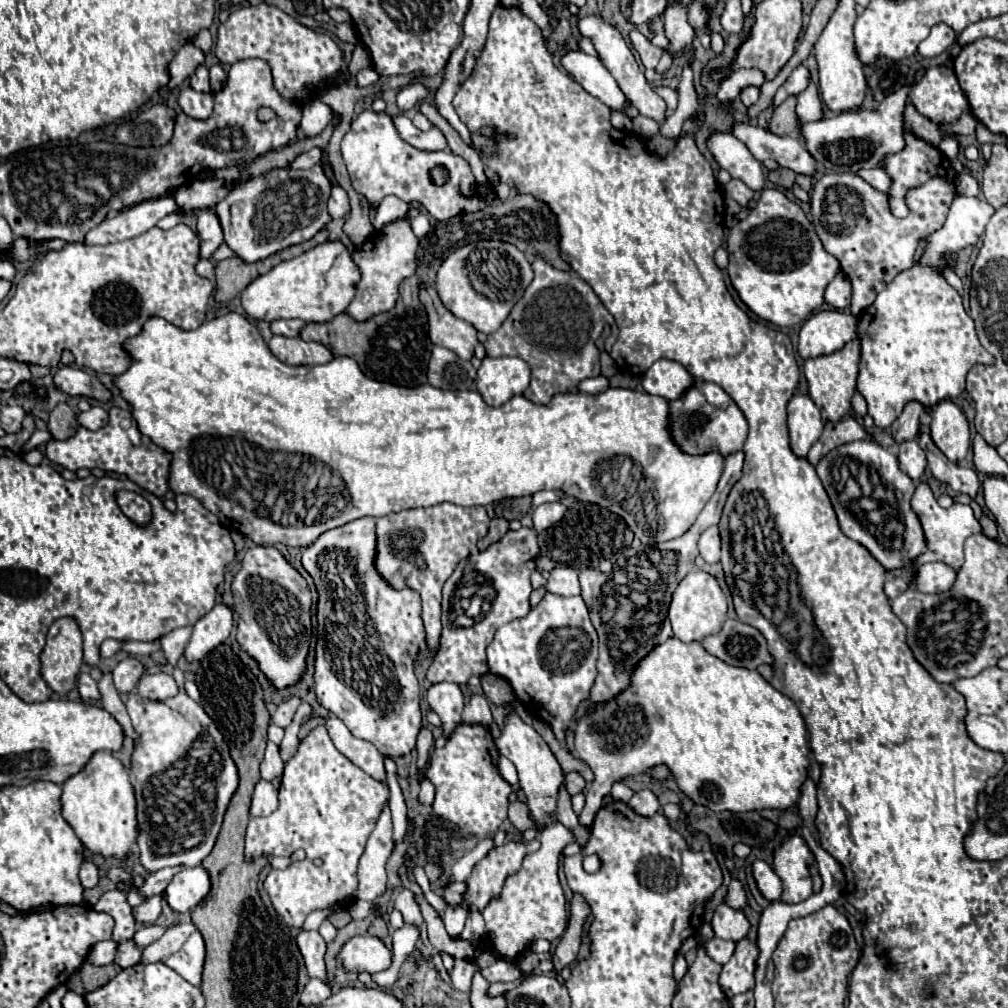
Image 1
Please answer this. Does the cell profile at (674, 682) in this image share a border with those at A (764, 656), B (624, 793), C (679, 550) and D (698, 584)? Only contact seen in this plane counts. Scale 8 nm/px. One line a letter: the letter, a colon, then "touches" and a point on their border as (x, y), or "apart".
A: touches (722, 659)
B: touches (614, 783)
C: touches (630, 673)
D: touches (686, 641)

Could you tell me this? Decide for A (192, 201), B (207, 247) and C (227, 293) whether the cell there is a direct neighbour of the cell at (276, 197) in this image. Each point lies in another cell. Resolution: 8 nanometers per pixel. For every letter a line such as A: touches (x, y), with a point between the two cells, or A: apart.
A: touches (220, 200)
B: touches (218, 221)
C: touches (261, 259)

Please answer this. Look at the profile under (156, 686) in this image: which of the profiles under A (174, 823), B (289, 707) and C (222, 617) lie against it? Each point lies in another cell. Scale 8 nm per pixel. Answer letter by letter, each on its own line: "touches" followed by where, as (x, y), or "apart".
A: touches (167, 697)
B: apart
C: apart

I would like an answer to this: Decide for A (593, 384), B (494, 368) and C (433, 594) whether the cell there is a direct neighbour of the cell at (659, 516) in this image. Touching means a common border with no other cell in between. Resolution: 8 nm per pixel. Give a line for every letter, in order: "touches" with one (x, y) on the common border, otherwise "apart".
A: touches (592, 393)
B: touches (493, 405)
C: touches (432, 505)

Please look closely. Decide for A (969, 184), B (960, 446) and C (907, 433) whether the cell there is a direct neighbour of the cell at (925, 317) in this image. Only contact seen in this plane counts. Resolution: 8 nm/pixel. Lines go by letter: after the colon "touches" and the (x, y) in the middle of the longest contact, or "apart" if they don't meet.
A: touches (966, 195)
B: touches (942, 399)
C: touches (904, 408)

